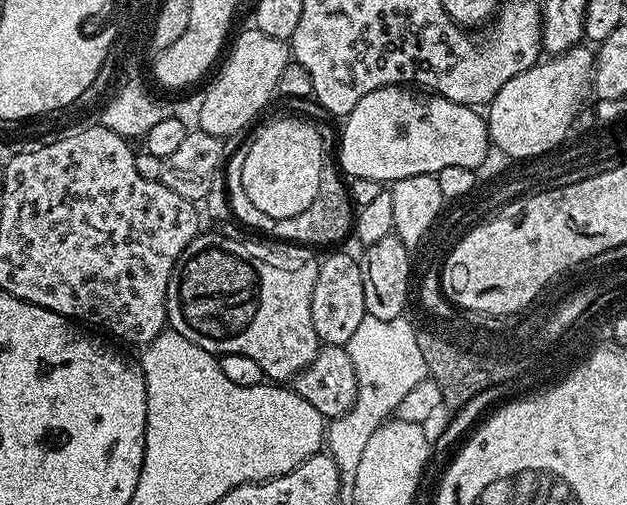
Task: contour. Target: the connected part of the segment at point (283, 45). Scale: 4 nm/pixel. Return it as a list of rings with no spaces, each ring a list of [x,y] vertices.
[[[254,29],[237,35],[234,36],[235,44],[233,39],[217,70],[210,76],[211,84],[199,103],[198,130],[222,140],[245,130],[266,109],[267,102],[276,98],[277,81],[281,81],[281,72],[293,59],[291,48],[284,40]]]

